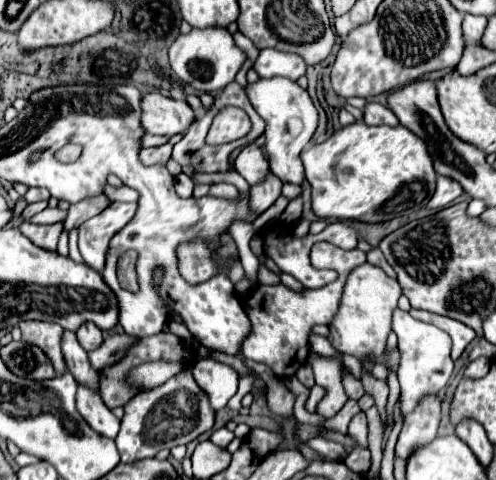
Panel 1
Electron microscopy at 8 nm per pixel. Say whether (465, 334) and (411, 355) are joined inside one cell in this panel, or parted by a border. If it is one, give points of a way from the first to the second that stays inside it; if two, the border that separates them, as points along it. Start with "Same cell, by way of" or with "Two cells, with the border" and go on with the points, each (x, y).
Two cells, with the border (410, 311), (410, 314), (415, 319), (434, 324), (434, 326), (450, 335), (452, 343), (451, 357), (457, 363)

